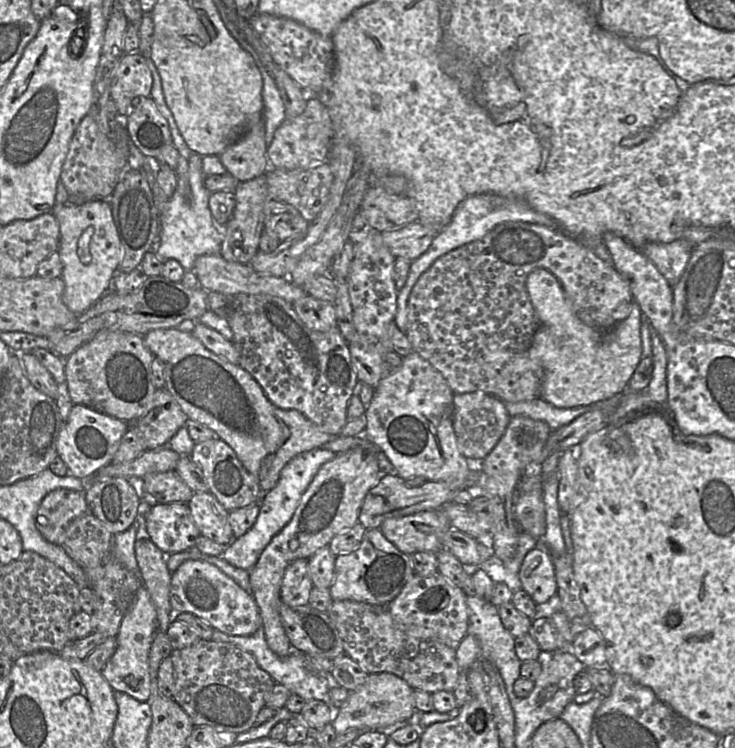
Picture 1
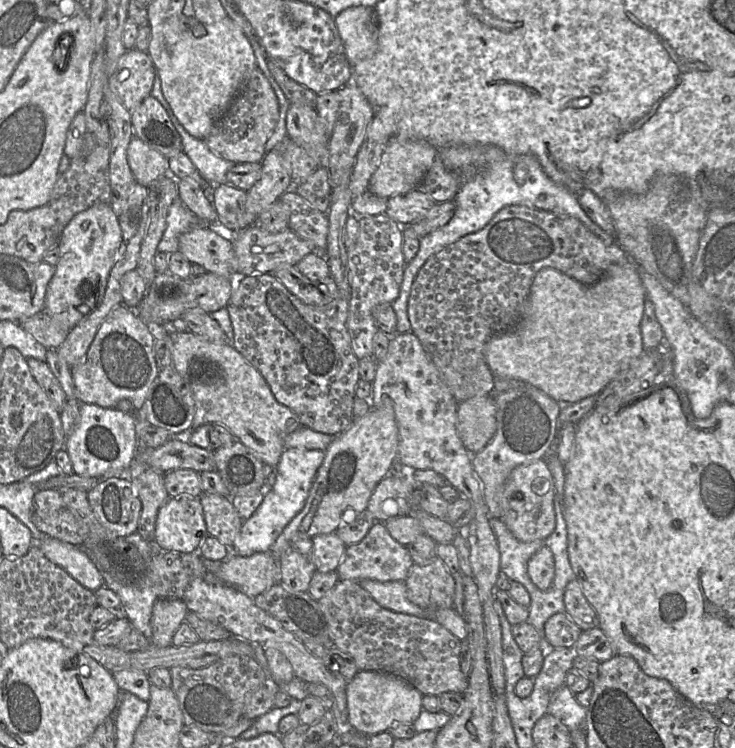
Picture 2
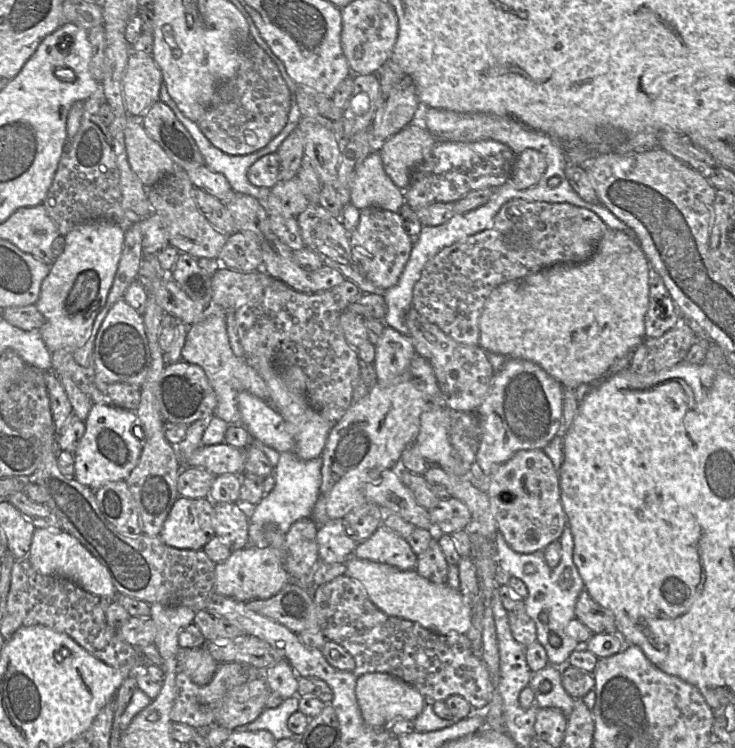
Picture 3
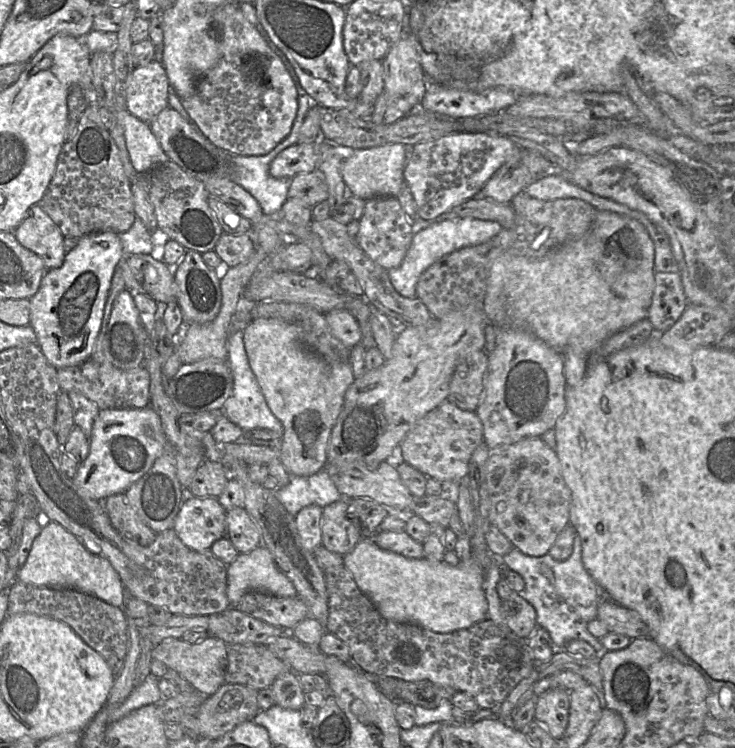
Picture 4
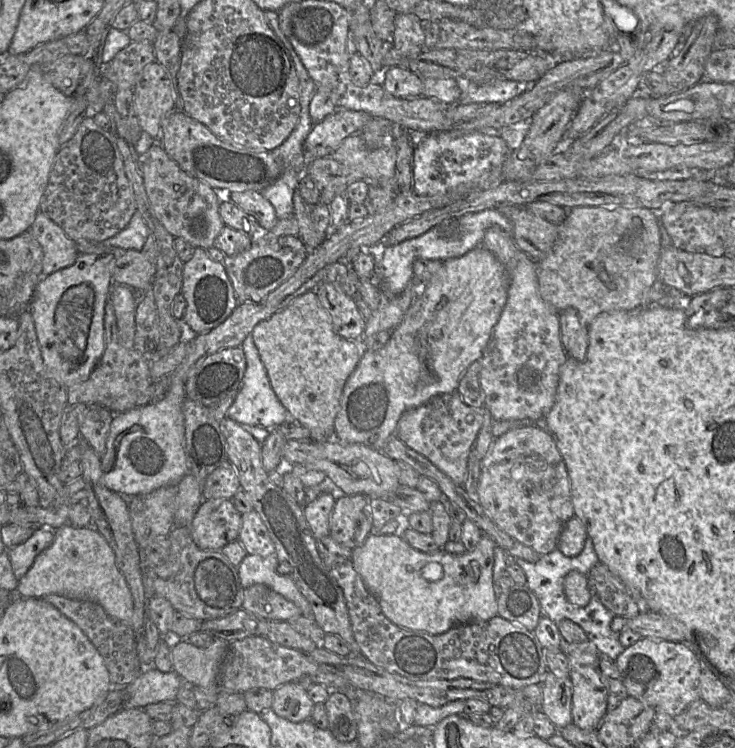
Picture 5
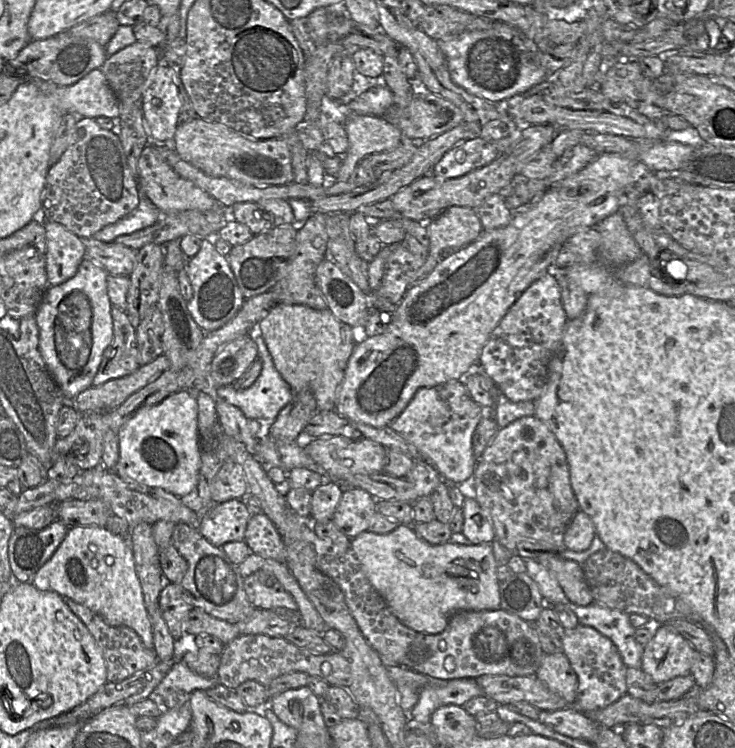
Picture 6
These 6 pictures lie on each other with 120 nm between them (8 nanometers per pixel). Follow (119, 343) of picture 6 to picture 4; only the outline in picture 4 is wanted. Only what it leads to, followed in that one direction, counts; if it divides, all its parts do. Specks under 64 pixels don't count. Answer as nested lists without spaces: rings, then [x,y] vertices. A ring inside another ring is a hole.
[[[118,266],[113,274],[108,297],[104,307],[103,318],[91,356],[77,366],[57,369],[57,380],[62,391],[69,393],[76,391],[97,404],[100,410],[143,408],[149,406],[149,372],[142,365],[140,367],[121,370],[113,366],[104,356],[102,349],[103,337],[112,311],[114,299],[123,289],[126,289],[123,274]]]

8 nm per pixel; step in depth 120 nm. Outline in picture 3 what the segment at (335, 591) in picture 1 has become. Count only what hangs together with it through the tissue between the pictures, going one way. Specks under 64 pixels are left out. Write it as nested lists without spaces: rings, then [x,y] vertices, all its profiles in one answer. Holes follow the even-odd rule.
[[[383,524],[367,540],[357,544],[353,556],[385,563],[402,571],[415,569],[418,561],[407,540]]]

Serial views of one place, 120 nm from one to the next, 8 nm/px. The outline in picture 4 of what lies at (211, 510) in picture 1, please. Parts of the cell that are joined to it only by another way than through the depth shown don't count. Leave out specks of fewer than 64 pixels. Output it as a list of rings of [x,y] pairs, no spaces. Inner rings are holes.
[[[244,507],[227,510],[226,525],[226,537],[240,554],[249,553],[262,544],[260,529]]]

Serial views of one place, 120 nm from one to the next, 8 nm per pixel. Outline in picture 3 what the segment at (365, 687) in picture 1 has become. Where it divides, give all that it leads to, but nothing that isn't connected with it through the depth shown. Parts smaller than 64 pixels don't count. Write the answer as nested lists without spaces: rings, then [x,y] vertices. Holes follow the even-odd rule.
[[[381,672],[359,676],[356,697],[364,721],[375,729],[389,727],[397,719],[414,721],[428,702],[414,686],[391,674]]]

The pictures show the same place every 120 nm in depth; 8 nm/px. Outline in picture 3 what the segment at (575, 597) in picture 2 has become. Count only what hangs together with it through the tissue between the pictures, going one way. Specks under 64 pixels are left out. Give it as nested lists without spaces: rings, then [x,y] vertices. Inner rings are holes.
[[[585,589],[577,599],[575,616],[594,634],[617,633],[614,614],[594,601]]]

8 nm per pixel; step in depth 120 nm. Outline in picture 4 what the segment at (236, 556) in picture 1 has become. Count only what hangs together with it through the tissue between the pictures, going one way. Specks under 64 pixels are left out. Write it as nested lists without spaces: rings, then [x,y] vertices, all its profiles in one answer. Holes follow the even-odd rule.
[[[326,469],[311,476],[291,476],[286,486],[276,489],[276,496],[293,516],[307,506],[324,508],[342,498]]]

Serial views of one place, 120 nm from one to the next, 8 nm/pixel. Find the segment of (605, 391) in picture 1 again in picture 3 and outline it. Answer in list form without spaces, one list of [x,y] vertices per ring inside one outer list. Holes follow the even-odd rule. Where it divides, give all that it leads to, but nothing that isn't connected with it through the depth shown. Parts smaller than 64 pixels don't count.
[[[607,228],[598,242],[593,255],[579,264],[558,263],[532,273],[520,280],[508,281],[494,288],[488,296],[482,311],[479,328],[479,346],[486,352],[504,355],[508,358],[524,359],[538,364],[564,388],[577,389],[581,384],[602,382],[611,377],[610,369],[620,360],[634,354],[645,339],[644,318],[648,308],[649,262],[635,237],[627,231]]]

